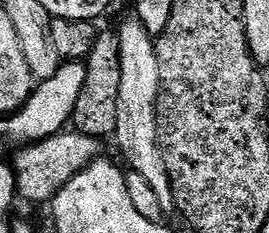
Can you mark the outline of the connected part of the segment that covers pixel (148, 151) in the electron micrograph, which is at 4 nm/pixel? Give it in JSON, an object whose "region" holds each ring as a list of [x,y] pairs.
{"region":[[[130,18],[117,28],[119,37],[119,54],[121,64],[121,94],[117,98],[117,130],[114,143],[119,143],[123,156],[127,159],[126,167],[130,171],[141,174],[153,194],[157,194],[157,202],[165,214],[176,211],[175,195],[171,189],[171,179],[165,170],[163,152],[159,148],[157,134],[157,102],[159,101],[159,83],[161,70],[155,53],[155,40],[141,26],[138,18]]]}

